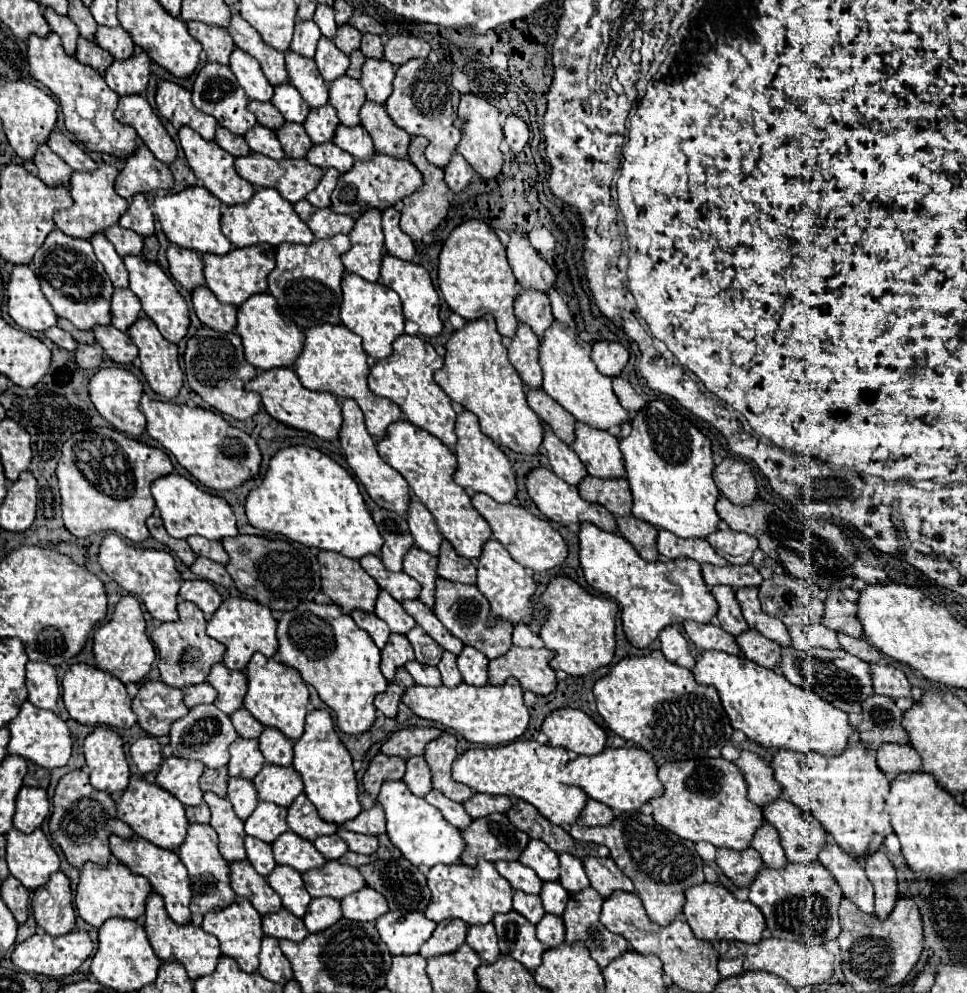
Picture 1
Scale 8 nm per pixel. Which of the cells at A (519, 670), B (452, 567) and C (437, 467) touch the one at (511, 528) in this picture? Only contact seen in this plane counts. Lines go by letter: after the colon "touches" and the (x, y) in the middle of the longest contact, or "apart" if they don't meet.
A: apart
B: apart
C: touches (480, 514)

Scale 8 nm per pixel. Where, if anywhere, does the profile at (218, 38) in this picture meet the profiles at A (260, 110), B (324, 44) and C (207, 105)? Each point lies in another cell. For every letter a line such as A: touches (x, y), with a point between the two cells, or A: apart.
A: apart
B: apart
C: touches (218, 62)

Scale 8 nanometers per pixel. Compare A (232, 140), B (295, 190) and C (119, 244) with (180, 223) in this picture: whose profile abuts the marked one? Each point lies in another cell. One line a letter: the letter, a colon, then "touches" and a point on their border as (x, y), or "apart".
A: apart
B: apart
C: apart

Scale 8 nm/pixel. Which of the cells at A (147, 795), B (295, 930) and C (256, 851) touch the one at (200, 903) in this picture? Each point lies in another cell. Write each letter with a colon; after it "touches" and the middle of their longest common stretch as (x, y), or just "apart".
A: touches (184, 838)
B: apart
C: apart

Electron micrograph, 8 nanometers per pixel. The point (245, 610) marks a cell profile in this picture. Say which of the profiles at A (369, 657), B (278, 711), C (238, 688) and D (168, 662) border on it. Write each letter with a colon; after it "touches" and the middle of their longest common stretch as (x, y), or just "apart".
A: touches (277, 638)
B: touches (261, 654)
C: touches (232, 668)
D: touches (215, 640)

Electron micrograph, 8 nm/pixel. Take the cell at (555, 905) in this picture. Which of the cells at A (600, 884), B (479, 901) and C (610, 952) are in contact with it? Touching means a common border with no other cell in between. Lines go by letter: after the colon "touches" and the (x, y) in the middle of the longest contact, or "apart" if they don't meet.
A: apart
B: apart
C: touches (565, 905)

